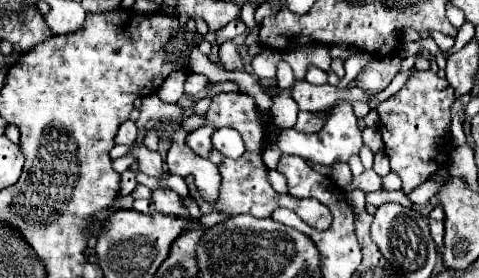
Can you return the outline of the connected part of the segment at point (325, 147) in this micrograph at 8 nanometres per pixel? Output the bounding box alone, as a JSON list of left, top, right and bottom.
[276,102,362,166]

